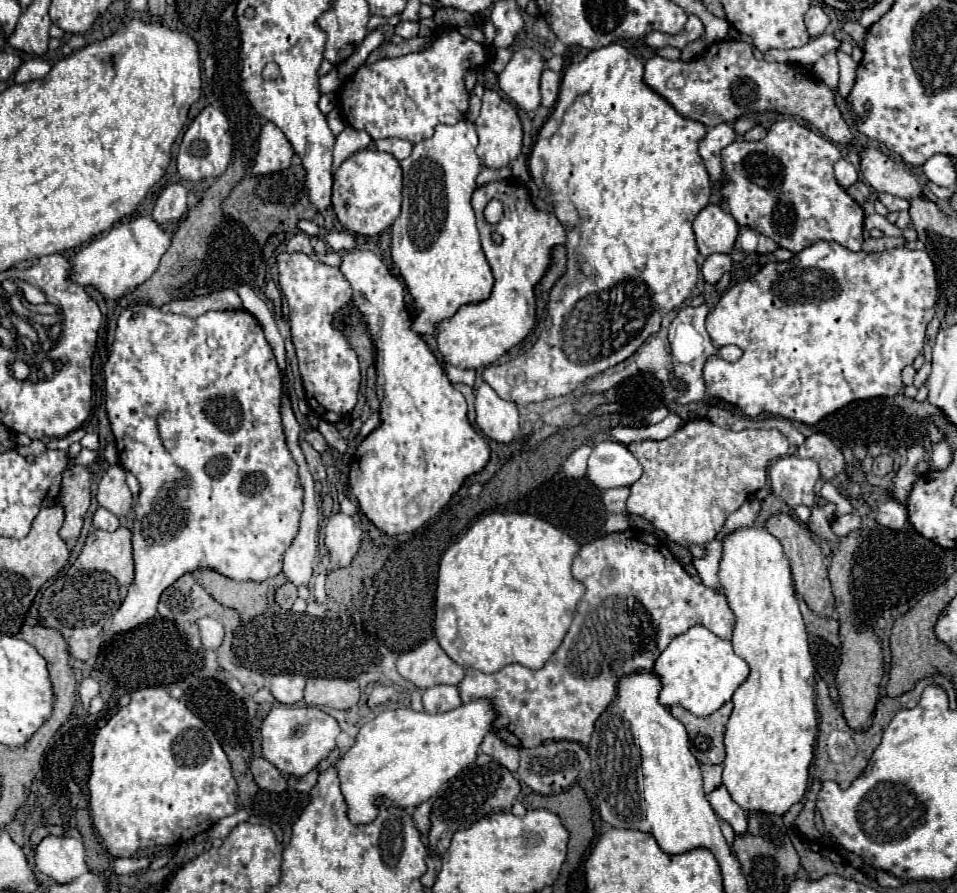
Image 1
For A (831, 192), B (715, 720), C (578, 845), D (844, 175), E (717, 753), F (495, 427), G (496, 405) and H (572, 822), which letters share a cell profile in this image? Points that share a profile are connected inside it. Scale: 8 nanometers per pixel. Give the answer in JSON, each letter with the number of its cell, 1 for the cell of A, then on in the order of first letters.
{"A":1,"B":2,"C":3,"D":4,"E":2,"F":5,"G":5,"H":3}

